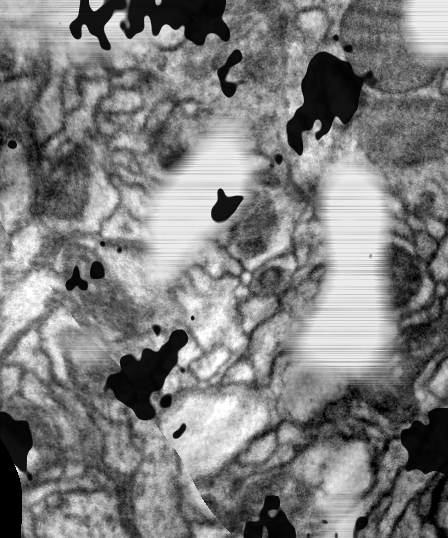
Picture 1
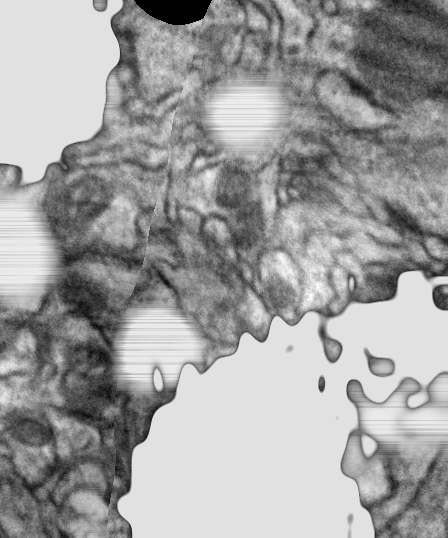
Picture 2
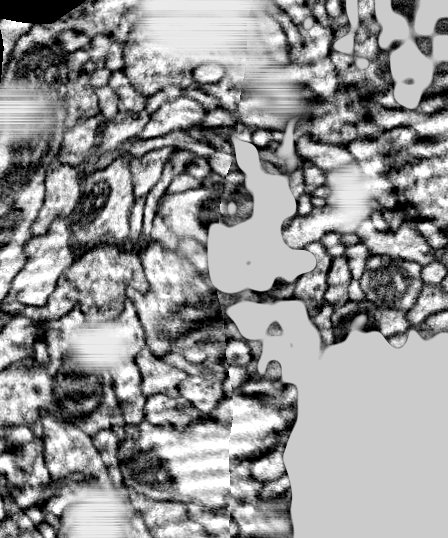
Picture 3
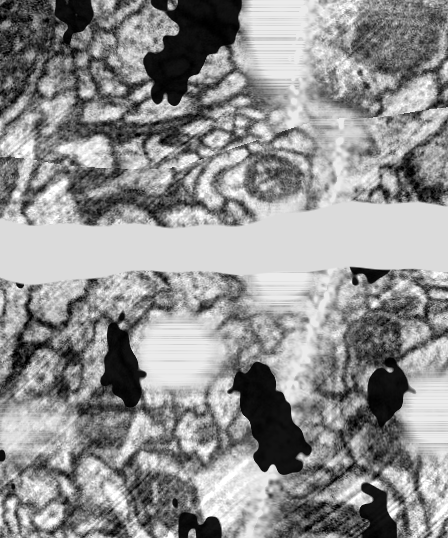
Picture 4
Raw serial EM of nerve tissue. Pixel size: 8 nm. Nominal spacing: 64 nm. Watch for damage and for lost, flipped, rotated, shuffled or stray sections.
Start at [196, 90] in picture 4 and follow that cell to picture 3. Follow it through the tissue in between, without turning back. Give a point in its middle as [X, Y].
[209, 102]

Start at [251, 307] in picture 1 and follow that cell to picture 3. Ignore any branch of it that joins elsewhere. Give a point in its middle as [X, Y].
[198, 355]

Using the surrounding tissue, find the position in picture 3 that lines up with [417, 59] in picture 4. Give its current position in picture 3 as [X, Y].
[447, 82]

